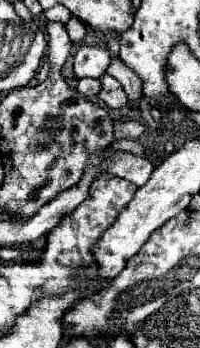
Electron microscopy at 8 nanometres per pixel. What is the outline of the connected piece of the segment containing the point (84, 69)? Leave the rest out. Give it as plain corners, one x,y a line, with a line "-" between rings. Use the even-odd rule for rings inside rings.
81,47
75,55
73,73
77,79
83,77
101,77
111,61
111,55
107,49
101,47

